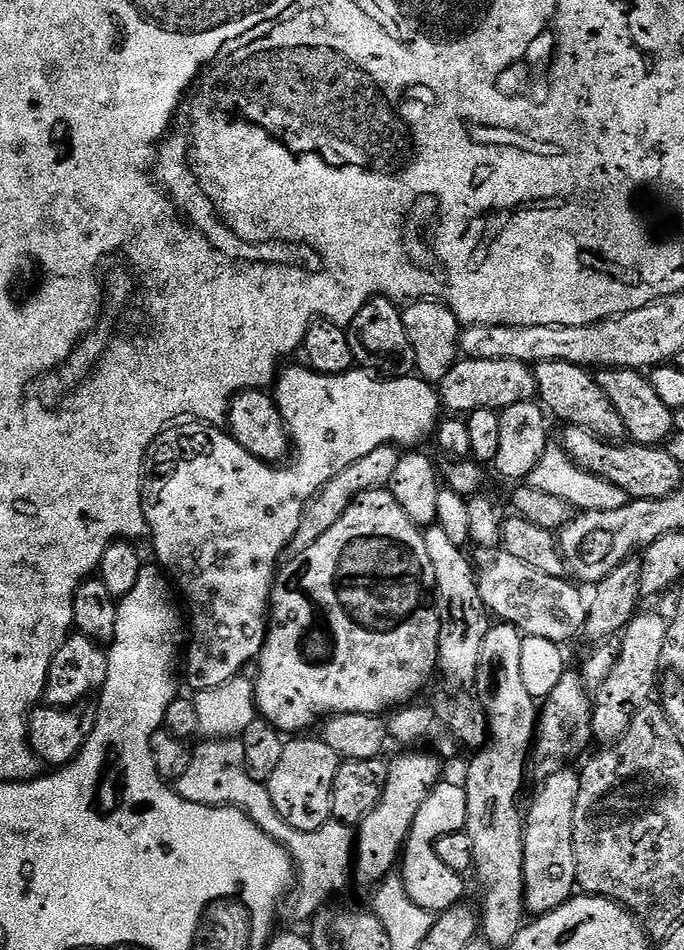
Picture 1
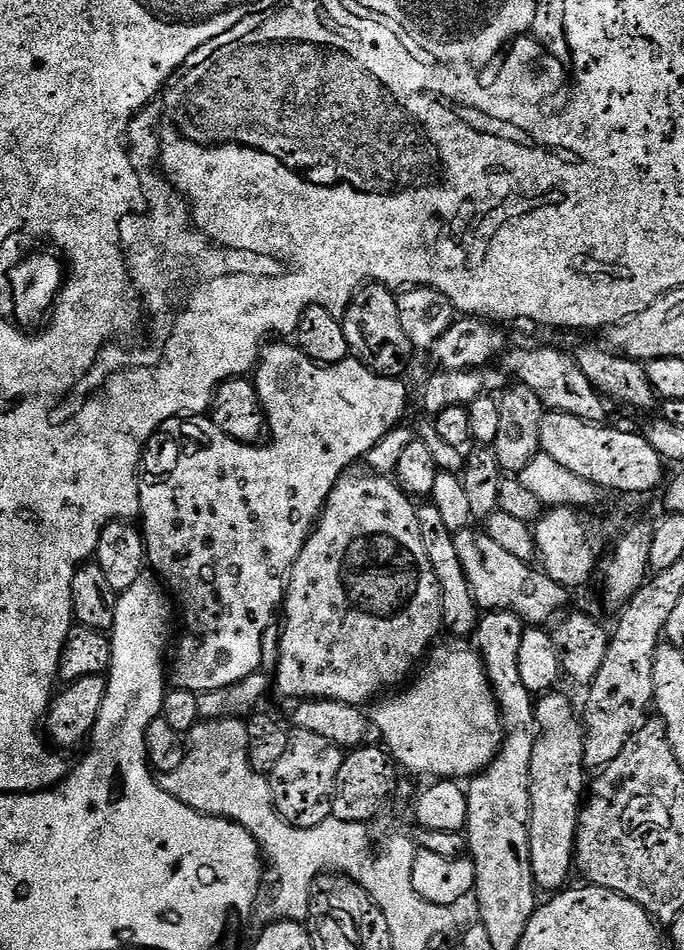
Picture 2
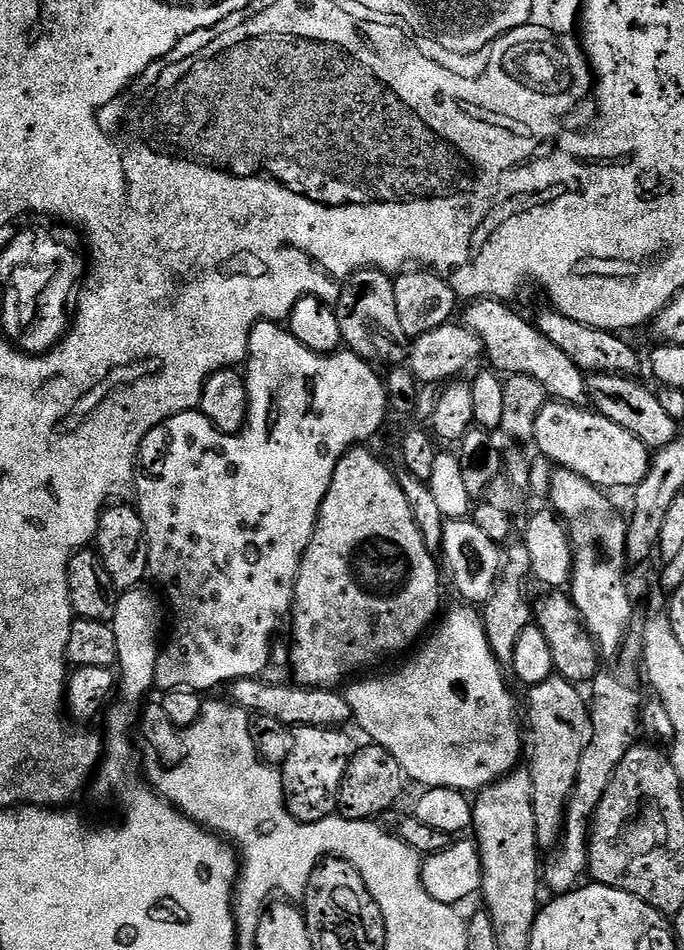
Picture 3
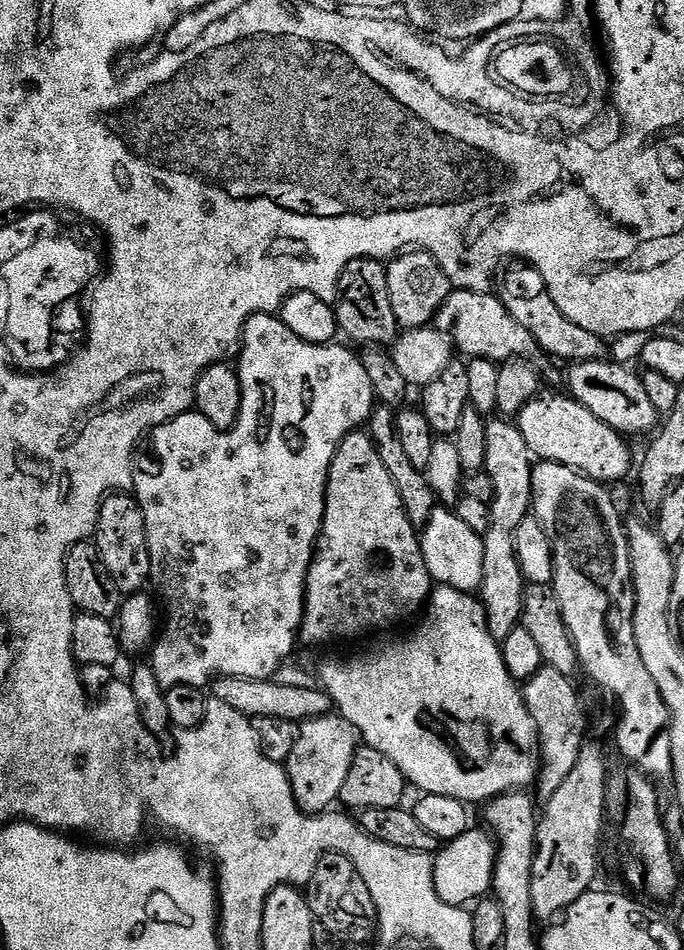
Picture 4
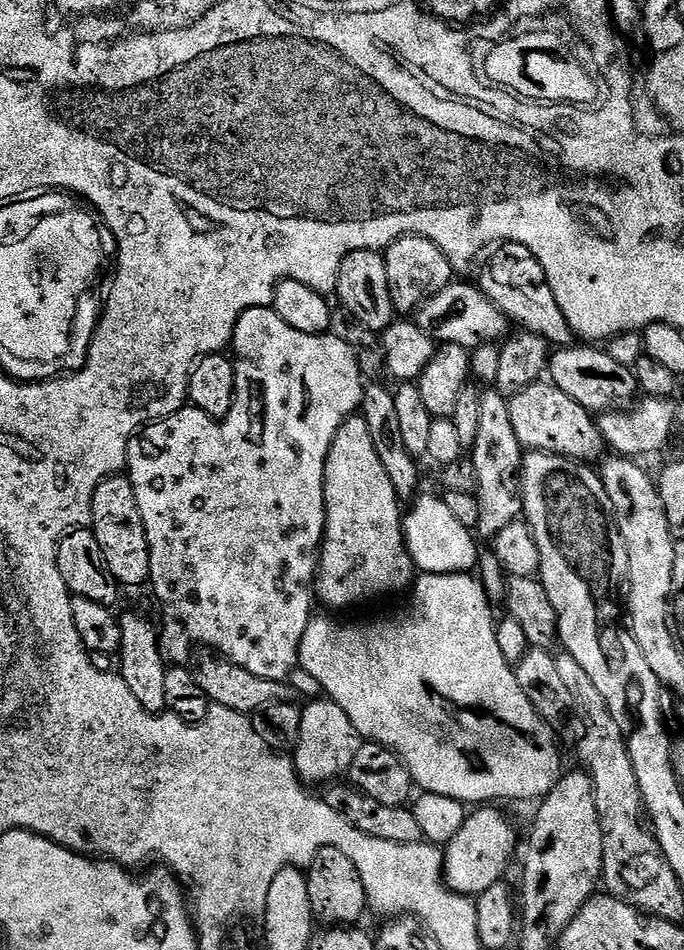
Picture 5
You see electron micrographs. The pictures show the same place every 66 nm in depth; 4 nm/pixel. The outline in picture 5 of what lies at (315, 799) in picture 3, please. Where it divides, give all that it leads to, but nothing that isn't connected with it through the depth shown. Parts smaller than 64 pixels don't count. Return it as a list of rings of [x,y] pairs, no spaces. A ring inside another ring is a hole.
[[[319,698],[313,704],[303,705],[302,730],[294,749],[296,772],[305,785],[327,785],[349,771],[362,747],[362,737],[354,730],[354,722],[346,718],[346,710],[333,700]]]

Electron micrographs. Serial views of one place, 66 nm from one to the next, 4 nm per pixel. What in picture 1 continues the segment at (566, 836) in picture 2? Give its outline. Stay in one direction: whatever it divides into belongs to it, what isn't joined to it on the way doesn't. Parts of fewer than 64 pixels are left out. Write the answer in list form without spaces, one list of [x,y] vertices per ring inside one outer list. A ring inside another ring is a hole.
[[[568,766],[548,775],[539,786],[525,813],[523,840],[523,884],[525,911],[544,915],[572,898],[577,887],[574,857],[574,804],[580,789],[579,773]]]

